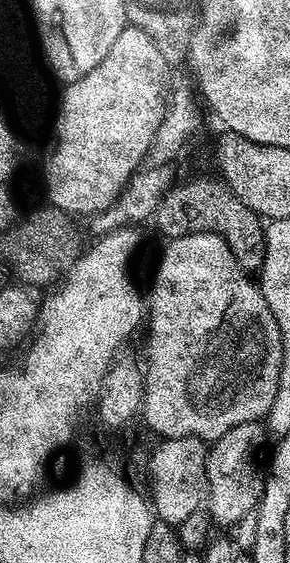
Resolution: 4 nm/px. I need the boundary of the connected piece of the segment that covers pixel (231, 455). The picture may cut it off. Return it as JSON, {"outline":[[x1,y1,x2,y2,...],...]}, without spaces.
{"outline":[[247,421,238,427,230,427,226,435,208,446,206,459,206,508,217,526,237,525,242,515,259,506,264,492,265,478,256,474,256,444,263,439,265,430,259,424]]}

